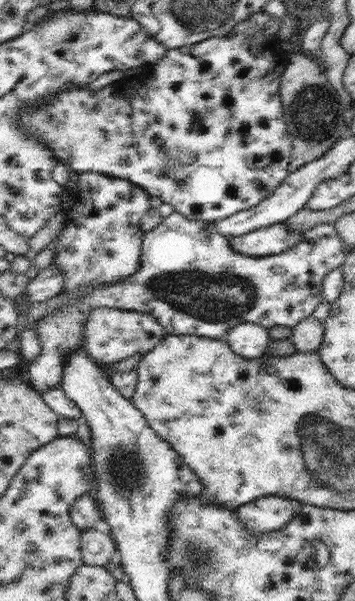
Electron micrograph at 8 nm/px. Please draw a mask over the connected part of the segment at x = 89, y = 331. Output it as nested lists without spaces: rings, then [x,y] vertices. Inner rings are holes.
[[[106,306],[94,309],[85,326],[86,349],[89,354],[94,356],[98,363],[112,363],[112,365],[128,357],[153,351],[166,340],[167,336],[168,331],[155,316]]]

